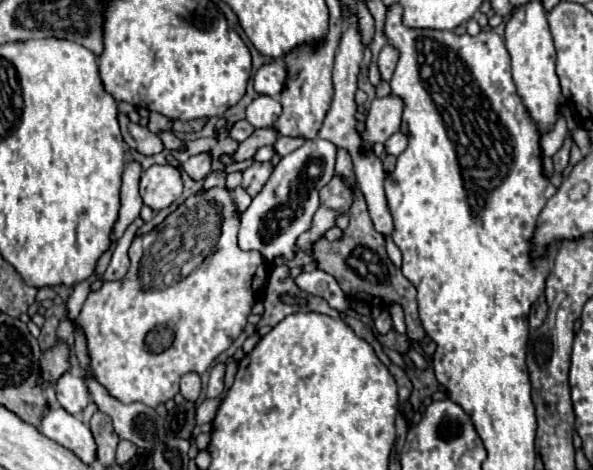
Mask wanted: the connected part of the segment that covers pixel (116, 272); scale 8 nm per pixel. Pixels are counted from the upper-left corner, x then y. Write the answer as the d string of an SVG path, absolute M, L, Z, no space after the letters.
M136 219L128 225L128 229L124 231L124 235L116 241L116 249L112 253L112 261L106 269L106 273L102 275L104 281L116 281L116 279L122 279L130 267L130 259L128 259L128 249L132 245L132 239L136 237L138 229L144 224L142 219Z

